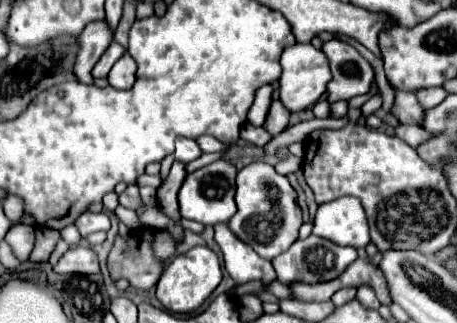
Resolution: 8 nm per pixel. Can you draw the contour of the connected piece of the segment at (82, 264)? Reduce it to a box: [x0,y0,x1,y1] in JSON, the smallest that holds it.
[53,246,101,277]

